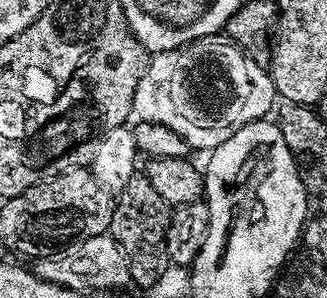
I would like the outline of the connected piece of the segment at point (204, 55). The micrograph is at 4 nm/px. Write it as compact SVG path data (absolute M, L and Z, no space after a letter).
M200 37L197 41L180 46L179 49L151 56L150 64L136 87L133 112L143 121L164 123L164 127L172 127L176 135L180 135L189 143L191 150L212 151L220 147L220 143L232 139L232 135L236 135L240 127L263 120L269 114L266 112L270 108L271 112L275 105L274 84L263 66L258 65L229 39Z

